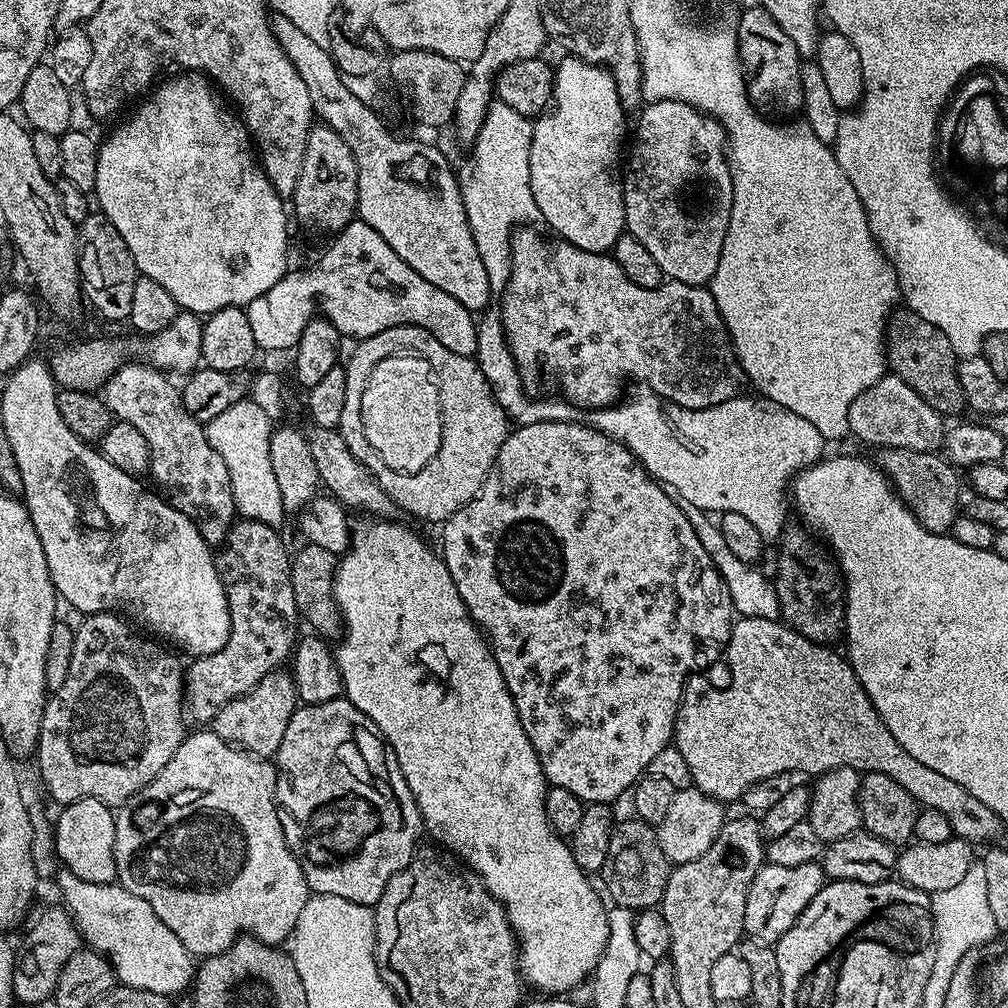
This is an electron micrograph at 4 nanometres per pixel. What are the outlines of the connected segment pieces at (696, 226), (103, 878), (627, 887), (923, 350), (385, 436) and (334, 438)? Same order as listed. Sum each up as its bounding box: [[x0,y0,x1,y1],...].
[[622,100,732,285],[56,798,116,884],[600,817,672,912],[886,310,965,417],[360,354,442,472],[307,427,398,518]]

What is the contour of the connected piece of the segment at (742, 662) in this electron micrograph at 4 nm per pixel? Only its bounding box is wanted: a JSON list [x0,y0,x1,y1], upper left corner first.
[674,618,1002,846]

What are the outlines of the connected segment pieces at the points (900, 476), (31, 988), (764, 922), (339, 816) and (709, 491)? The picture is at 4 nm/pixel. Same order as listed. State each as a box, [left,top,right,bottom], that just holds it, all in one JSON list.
[[878,448,962,533],[12,906,82,1004],[744,862,826,945],[274,698,422,906],[591,386,826,541]]

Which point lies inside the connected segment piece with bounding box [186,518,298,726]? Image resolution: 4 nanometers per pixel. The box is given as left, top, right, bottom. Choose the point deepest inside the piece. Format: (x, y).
(254, 568)

